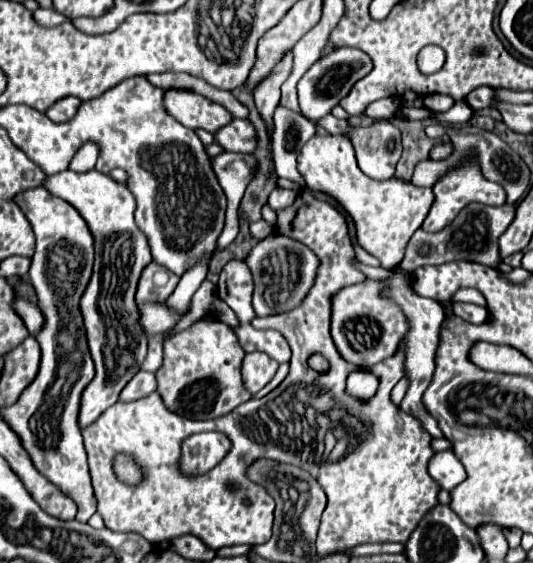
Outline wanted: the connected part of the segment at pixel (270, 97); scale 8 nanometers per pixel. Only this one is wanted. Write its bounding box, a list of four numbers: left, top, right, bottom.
[253,53,293,135]

